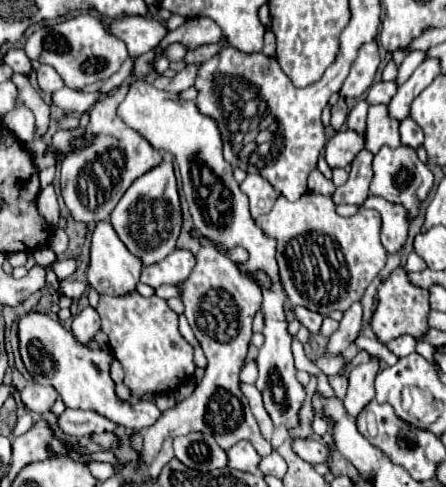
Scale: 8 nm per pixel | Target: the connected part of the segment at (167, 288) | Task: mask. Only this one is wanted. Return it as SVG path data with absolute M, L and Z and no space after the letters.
M163 285L163 287L157 289L157 295L163 297L163 299L171 299L171 297L179 297L181 299L181 293L183 293L181 285Z

